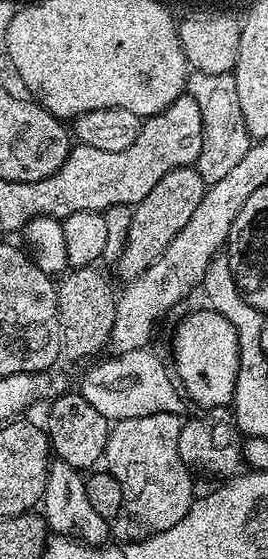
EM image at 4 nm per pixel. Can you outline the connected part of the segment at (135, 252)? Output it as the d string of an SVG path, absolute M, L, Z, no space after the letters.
M179 167L175 171L167 171L167 175L163 175L163 179L159 179L159 183L155 183L155 188L147 194L147 199L132 206L131 227L127 227L127 243L115 263L122 282L128 283L143 275L143 271L147 271L147 267L151 267L151 263L155 263L155 259L159 259L159 255L167 251L171 239L175 239L175 235L179 235L179 231L187 227L187 219L191 219L195 207L199 207L206 188L207 184L196 167Z

